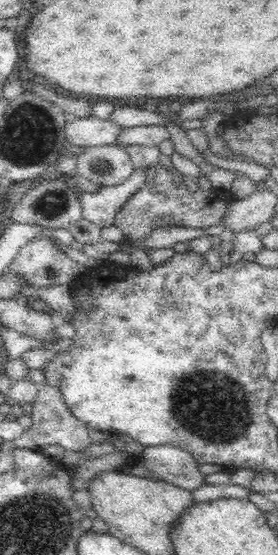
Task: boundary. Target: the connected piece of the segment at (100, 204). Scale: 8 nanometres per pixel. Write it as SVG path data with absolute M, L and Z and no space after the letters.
M146 167L132 172L122 184L101 187L96 192L79 191L83 219L93 222L100 229L113 226L116 214L145 182Z

